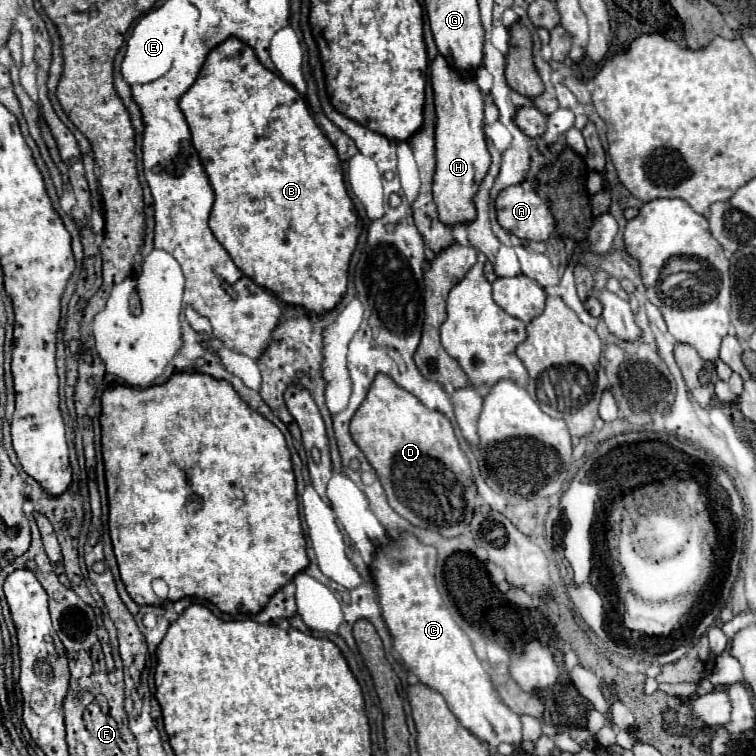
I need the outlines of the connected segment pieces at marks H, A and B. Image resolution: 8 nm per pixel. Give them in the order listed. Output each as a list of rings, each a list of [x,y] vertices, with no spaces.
[[[437,54],[431,62],[431,86],[435,96],[435,154],[437,168],[433,180],[433,200],[441,222],[453,226],[457,222],[471,222],[475,208],[471,204],[479,182],[489,170],[491,156],[485,146],[483,132],[483,94],[475,82],[475,74],[453,68],[445,56]]]
[[[521,184],[499,192],[495,212],[497,222],[523,240],[547,240],[555,230],[555,220],[545,200],[535,190],[525,190]]]
[[[227,38],[223,44],[215,46],[209,52],[195,84],[183,94],[179,108],[181,108],[181,112],[183,112],[183,116],[189,124],[189,130],[191,130],[191,136],[193,136],[193,146],[195,146],[199,158],[201,158],[201,164],[203,164],[203,168],[209,176],[209,182],[213,186],[213,192],[215,192],[215,204],[213,204],[213,210],[211,210],[211,216],[209,216],[209,226],[211,226],[215,238],[231,254],[237,268],[243,274],[247,274],[253,282],[257,282],[259,286],[277,294],[277,298],[281,302],[297,304],[297,306],[303,306],[305,310],[319,310],[319,314],[323,310],[333,310],[347,290],[347,268],[349,268],[349,260],[351,260],[351,254],[355,250],[357,238],[361,234],[361,226],[359,226],[359,218],[355,214],[355,206],[353,206],[353,202],[347,194],[345,182],[343,182],[343,172],[341,172],[337,152],[335,152],[333,144],[325,138],[321,128],[313,122],[313,118],[307,110],[305,98],[289,82],[279,78],[275,72],[267,70],[257,60],[255,52],[245,42],[241,42],[239,38]]]

